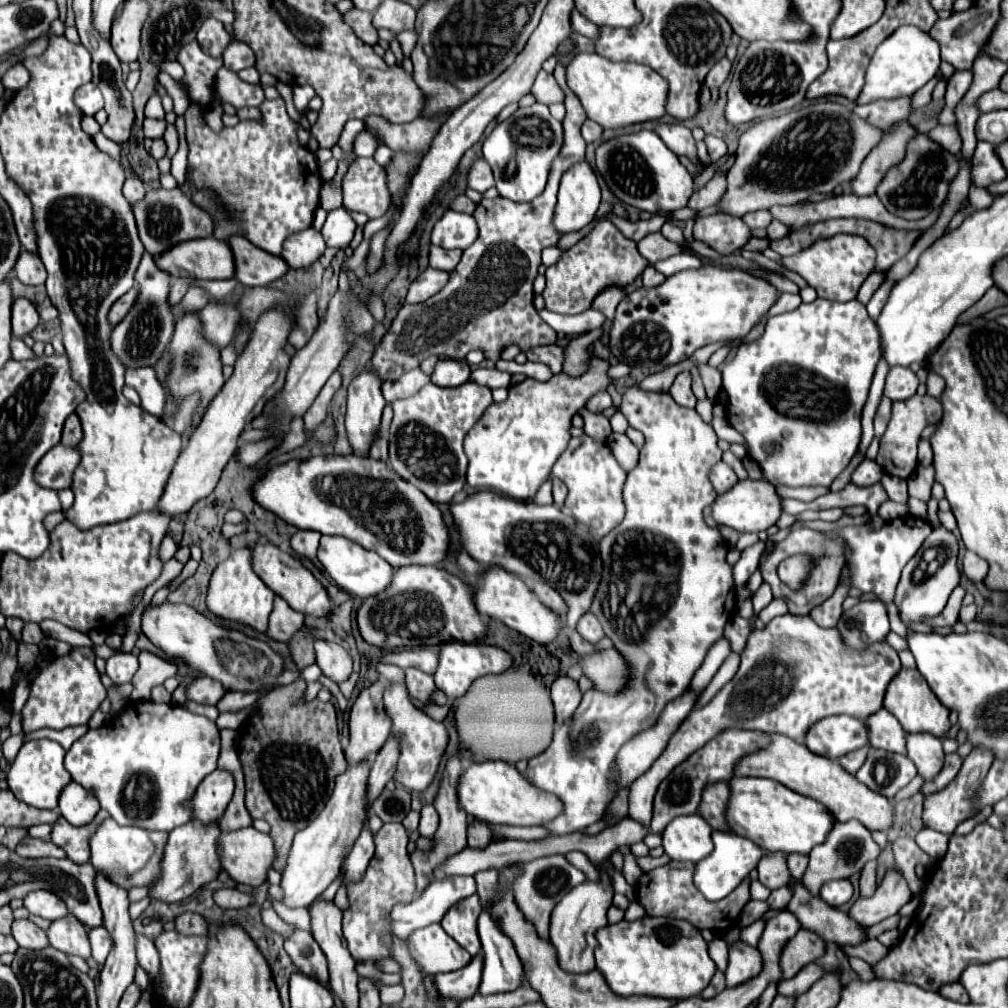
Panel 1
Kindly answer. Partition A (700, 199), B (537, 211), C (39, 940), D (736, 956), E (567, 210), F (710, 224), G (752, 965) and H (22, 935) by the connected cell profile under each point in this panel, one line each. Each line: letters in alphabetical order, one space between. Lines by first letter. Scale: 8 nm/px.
A
B
C H
D G
E
F

